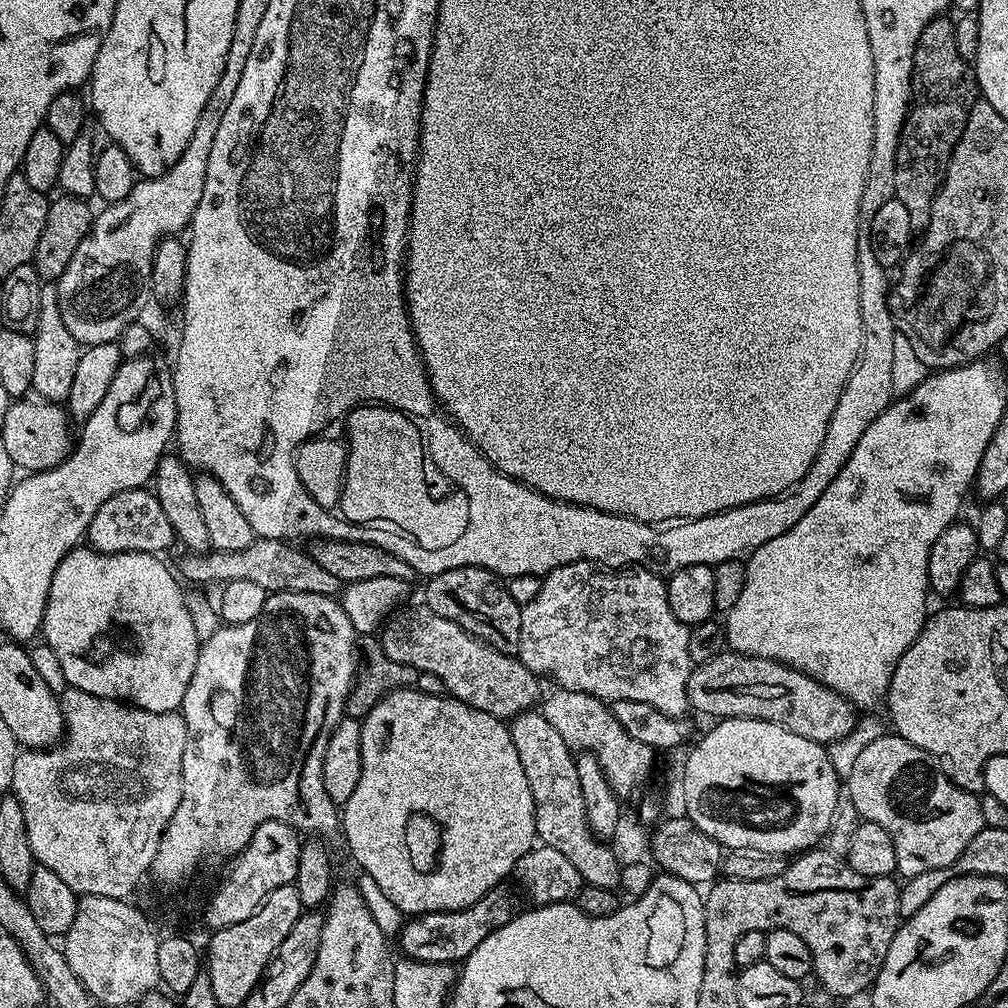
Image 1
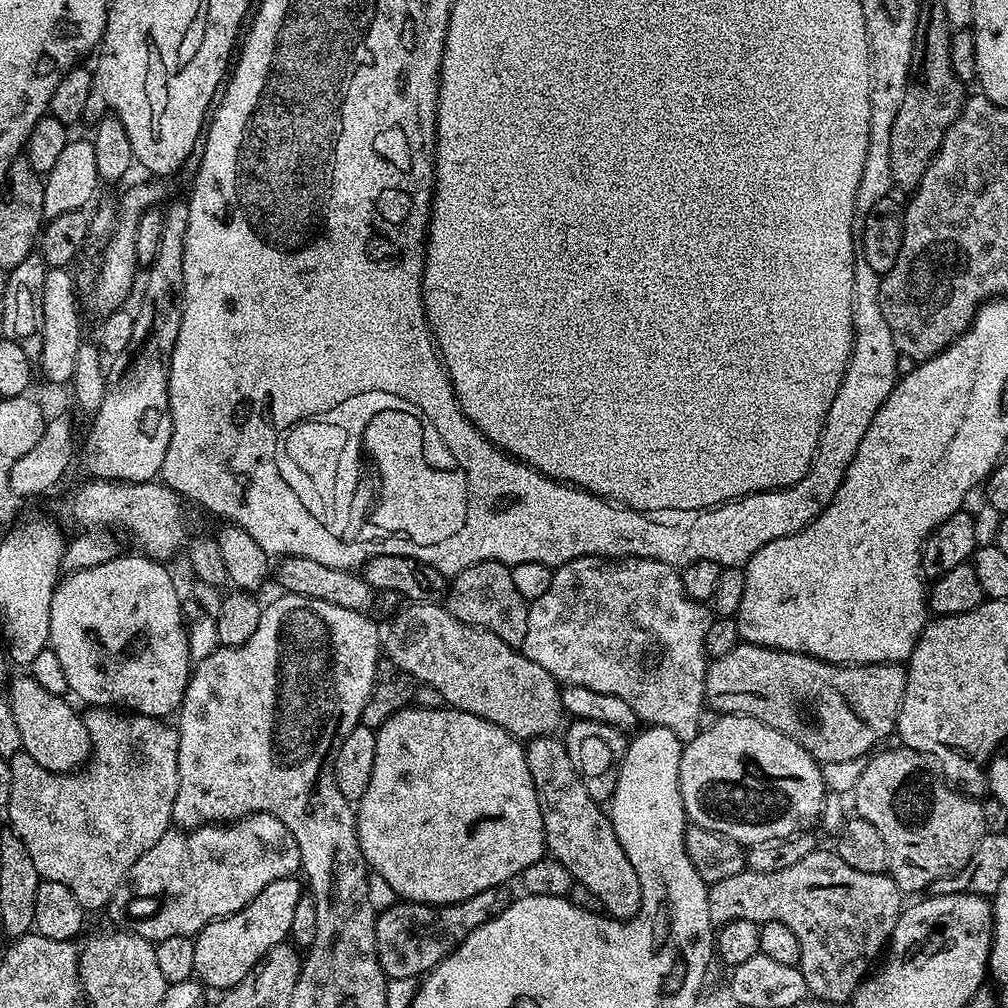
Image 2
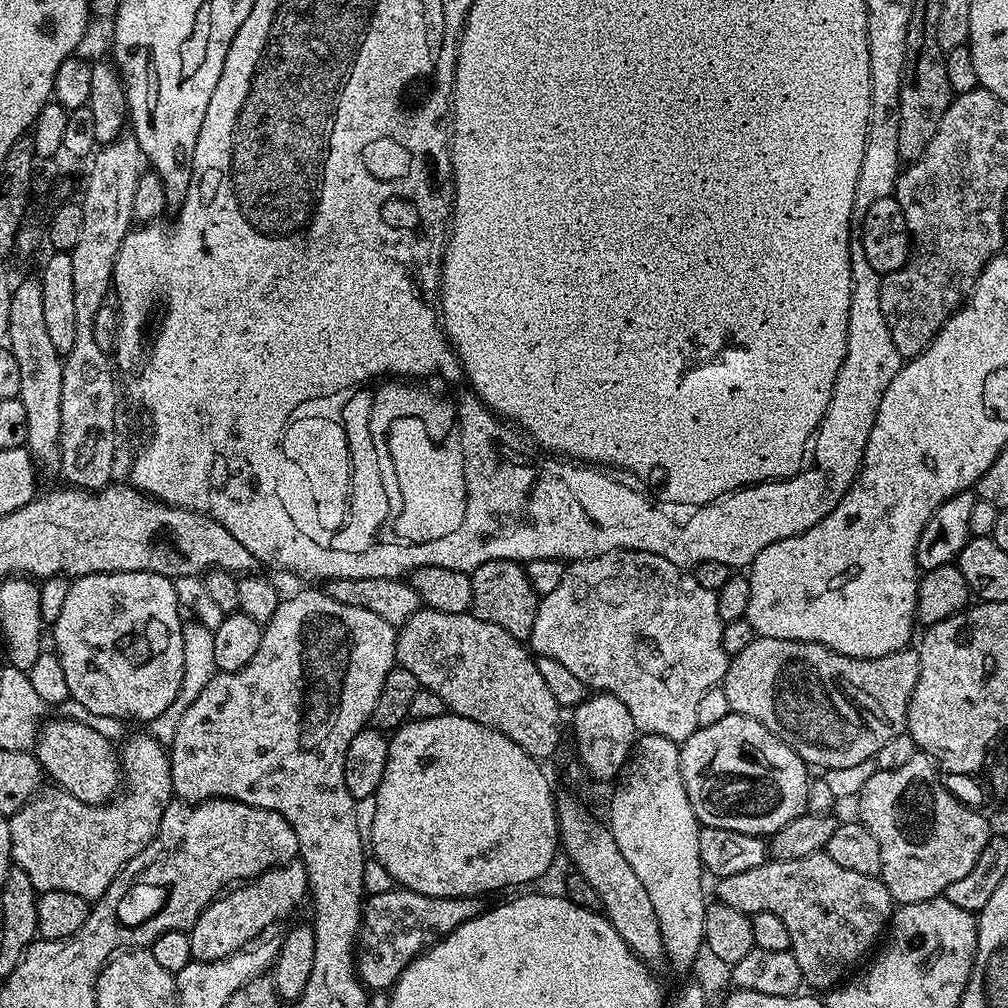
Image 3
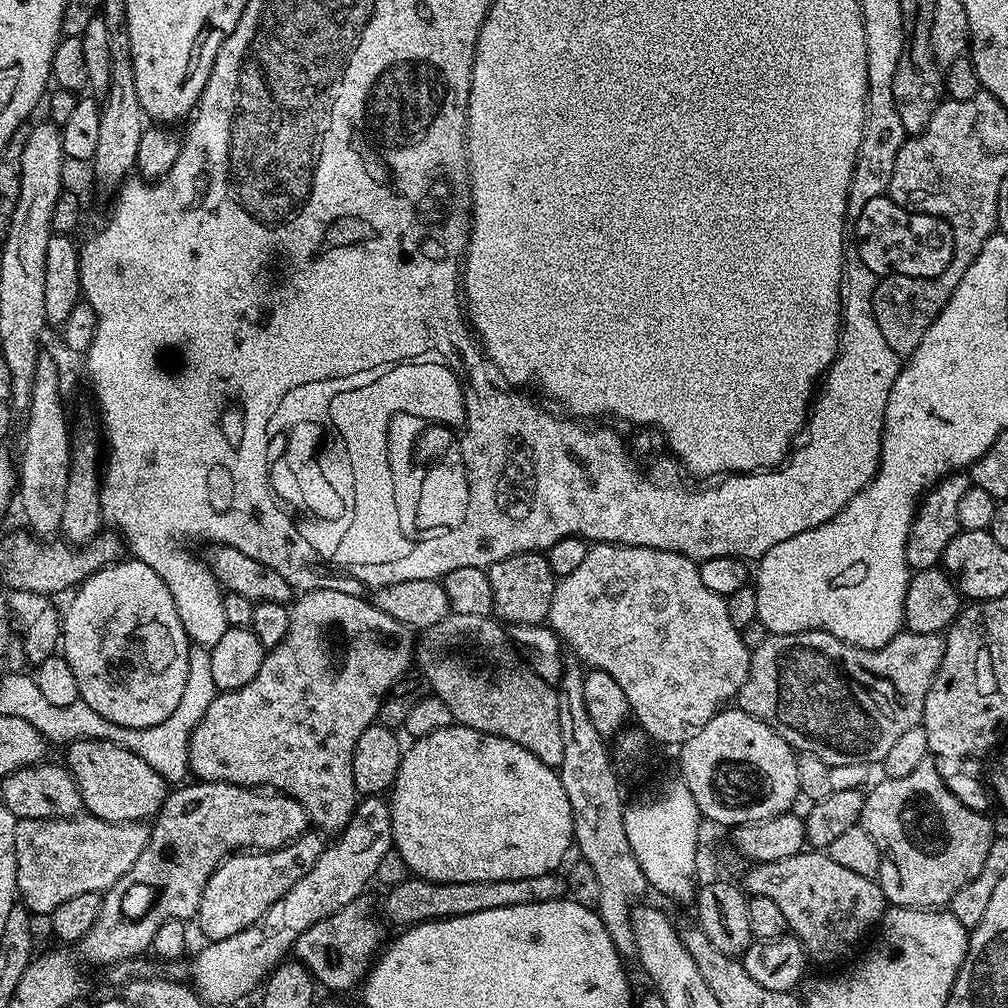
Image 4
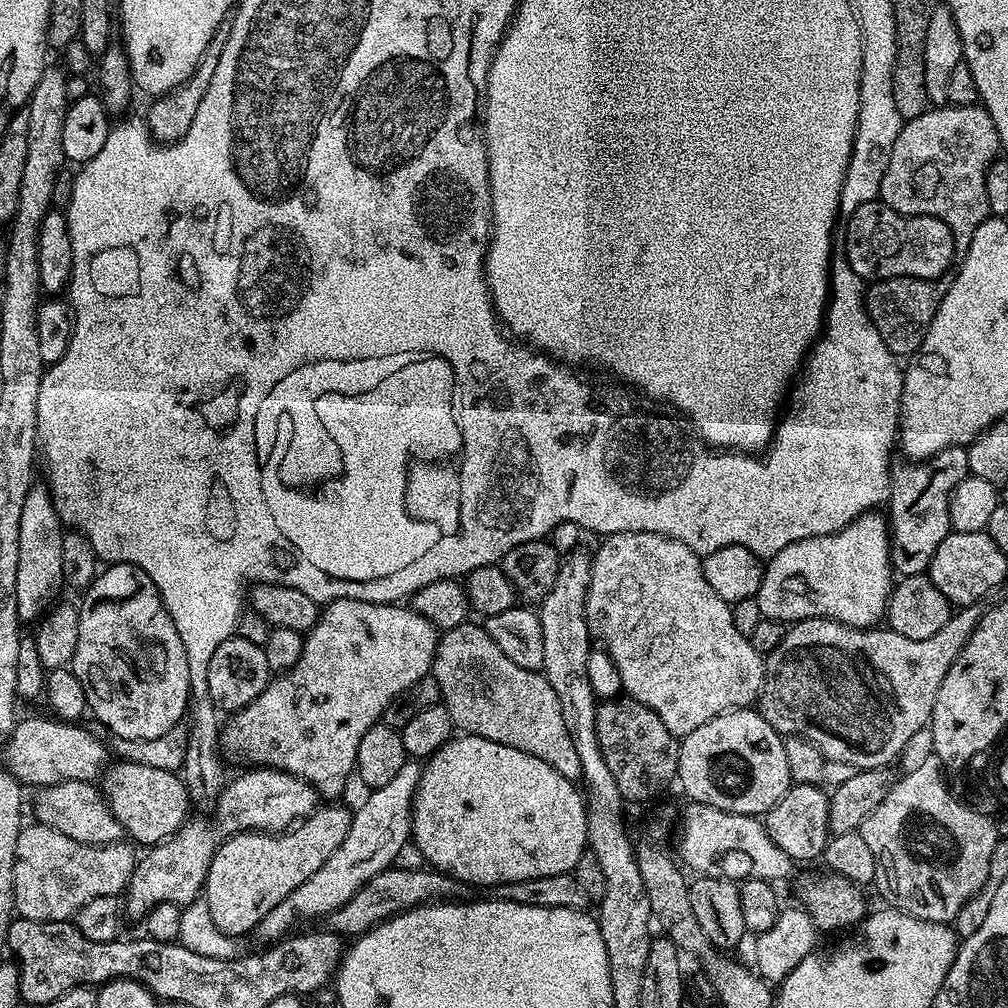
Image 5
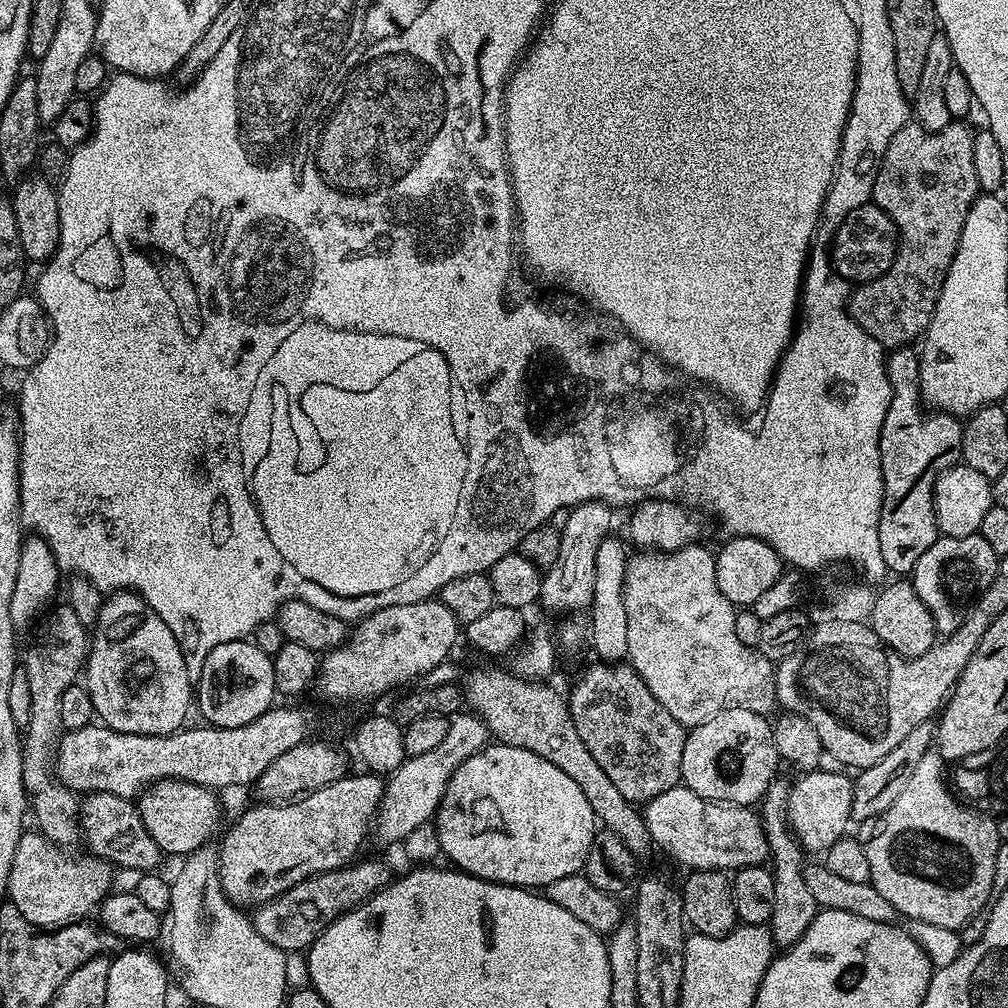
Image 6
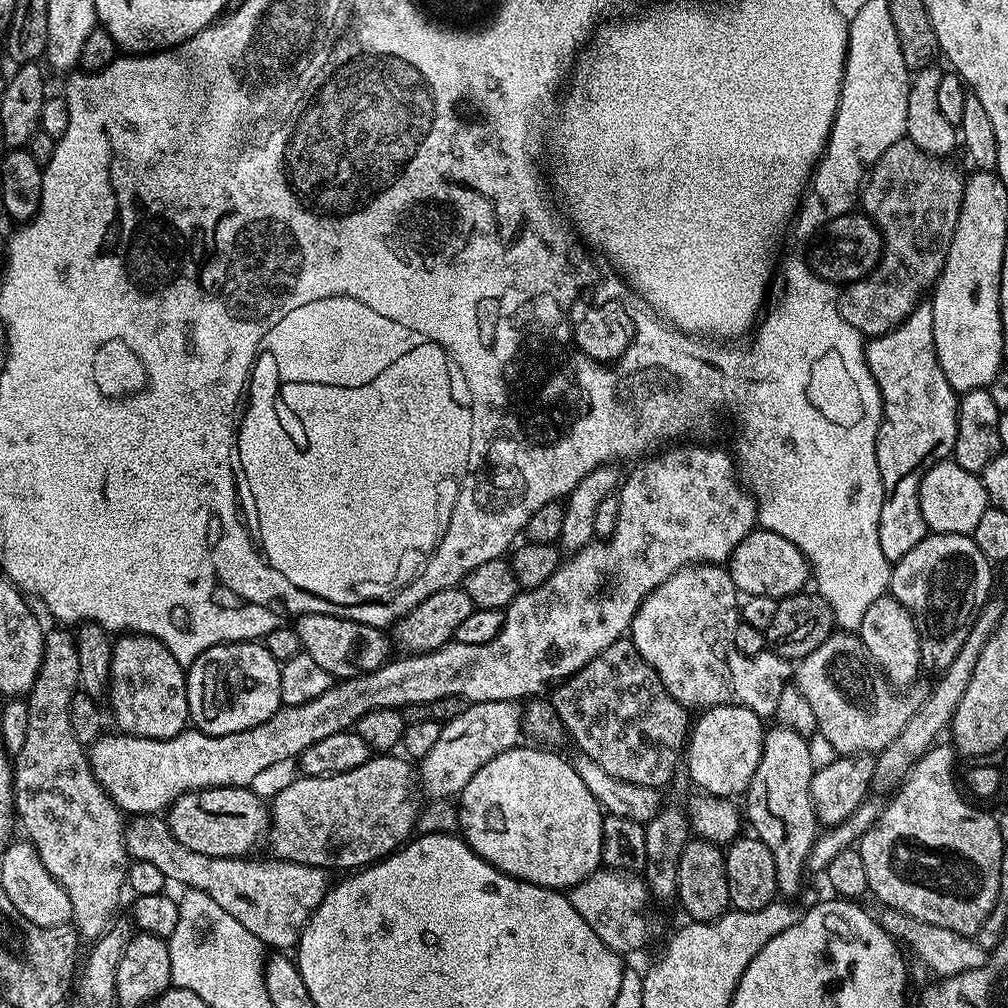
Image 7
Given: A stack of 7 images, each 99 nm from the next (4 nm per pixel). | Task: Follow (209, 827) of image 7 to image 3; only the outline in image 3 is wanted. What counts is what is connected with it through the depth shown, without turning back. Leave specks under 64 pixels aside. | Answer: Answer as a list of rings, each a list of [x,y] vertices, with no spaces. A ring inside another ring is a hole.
[[[47,719],[41,725],[40,735],[36,737],[34,755],[44,769],[45,777],[53,780],[57,789],[78,798],[78,802],[107,804],[121,789],[122,773],[117,745],[98,734],[98,730],[90,730],[90,726],[77,720]]]

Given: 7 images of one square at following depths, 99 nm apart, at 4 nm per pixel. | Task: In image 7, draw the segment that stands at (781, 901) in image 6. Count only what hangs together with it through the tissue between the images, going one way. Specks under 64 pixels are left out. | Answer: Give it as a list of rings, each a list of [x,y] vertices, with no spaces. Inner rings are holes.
[[[779,726],[769,727],[765,731],[762,758],[758,762],[758,770],[754,770],[754,778],[746,793],[746,799],[748,799],[746,820],[747,823],[748,820],[752,823],[751,831],[756,839],[764,843],[766,850],[770,850],[770,854],[774,854],[776,890],[784,898],[796,898],[796,895],[799,894],[800,887],[804,884],[804,876],[806,877],[808,855],[818,835],[816,811],[812,805],[813,771],[808,740],[805,737],[799,736],[794,730]]]

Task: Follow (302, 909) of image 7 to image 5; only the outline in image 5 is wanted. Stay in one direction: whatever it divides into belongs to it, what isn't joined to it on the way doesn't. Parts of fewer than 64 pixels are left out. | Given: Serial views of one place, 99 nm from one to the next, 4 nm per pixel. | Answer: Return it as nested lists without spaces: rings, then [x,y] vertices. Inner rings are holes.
[[[87,780],[58,782],[39,789],[35,794],[35,823],[50,826],[50,830],[58,830],[58,834],[66,834],[66,838],[74,838],[74,842],[83,844],[114,844],[125,839],[124,828],[95,783]],[[395,866],[382,870],[346,906],[334,910],[330,917],[331,931],[339,932],[341,937],[355,938],[369,932],[374,926],[378,926],[383,920],[389,920],[391,916],[397,916],[399,912],[405,912],[411,908],[417,908],[419,904],[429,902],[464,902],[469,899],[469,885],[455,880],[444,872],[429,870],[427,867],[418,870],[398,870]]]

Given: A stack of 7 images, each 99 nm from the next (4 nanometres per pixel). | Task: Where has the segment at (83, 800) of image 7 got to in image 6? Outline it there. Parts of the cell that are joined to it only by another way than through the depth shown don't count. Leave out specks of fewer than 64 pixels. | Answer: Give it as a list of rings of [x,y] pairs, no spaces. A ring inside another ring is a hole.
[[[67,602],[60,605],[39,621],[36,637],[28,648],[28,653],[23,653],[22,667],[26,670],[26,678],[30,681],[30,722],[22,736],[22,782],[27,799],[30,801],[30,812],[36,815],[35,827],[48,840],[61,846],[69,846],[75,840],[81,839],[80,831],[80,800],[77,793],[67,788],[54,771],[54,749],[59,745],[62,735],[62,714],[58,714],[58,702],[62,702],[62,694],[71,684],[77,683],[82,669],[88,658],[90,647],[90,632],[85,624],[78,622],[78,614],[74,614],[72,607]]]

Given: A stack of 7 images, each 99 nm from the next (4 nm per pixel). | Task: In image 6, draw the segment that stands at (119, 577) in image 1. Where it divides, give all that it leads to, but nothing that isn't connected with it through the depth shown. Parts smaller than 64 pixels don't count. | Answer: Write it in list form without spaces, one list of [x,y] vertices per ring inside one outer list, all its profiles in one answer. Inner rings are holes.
[[[117,590],[105,599],[94,625],[82,676],[99,723],[122,734],[169,736],[171,732],[179,732],[185,727],[188,707],[194,704],[194,685],[187,677],[184,651],[180,649],[170,626],[166,626],[166,622],[152,612],[148,603],[131,590]]]

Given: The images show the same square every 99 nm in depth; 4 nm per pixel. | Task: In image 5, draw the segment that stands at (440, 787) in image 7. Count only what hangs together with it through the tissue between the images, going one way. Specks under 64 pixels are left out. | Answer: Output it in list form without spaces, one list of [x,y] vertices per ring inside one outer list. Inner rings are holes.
[[[409,762],[394,774],[394,779],[386,782],[386,786],[371,789],[368,797],[360,804],[360,809],[352,812],[352,825],[342,838],[342,846],[322,862],[315,874],[310,874],[298,890],[294,890],[262,922],[254,929],[254,936],[266,942],[279,942],[293,931],[296,920],[312,920],[315,916],[331,917],[334,910],[346,906],[370,878],[377,876],[382,870],[394,865],[394,854],[398,854],[403,844],[409,843],[412,835],[412,799],[416,796],[416,787],[420,781],[422,768],[419,763]]]

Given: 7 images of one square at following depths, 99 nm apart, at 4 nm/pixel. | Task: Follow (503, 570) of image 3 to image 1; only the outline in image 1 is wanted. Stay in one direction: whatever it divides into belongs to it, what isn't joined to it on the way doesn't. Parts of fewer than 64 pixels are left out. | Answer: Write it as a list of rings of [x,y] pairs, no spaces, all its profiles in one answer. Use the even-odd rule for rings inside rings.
[[[458,566],[454,570],[446,570],[442,574],[431,577],[425,590],[426,607],[442,614],[442,618],[450,618],[462,630],[466,630],[474,638],[494,646],[507,656],[516,656],[522,642],[521,606],[511,597],[509,585],[495,572],[478,566]]]

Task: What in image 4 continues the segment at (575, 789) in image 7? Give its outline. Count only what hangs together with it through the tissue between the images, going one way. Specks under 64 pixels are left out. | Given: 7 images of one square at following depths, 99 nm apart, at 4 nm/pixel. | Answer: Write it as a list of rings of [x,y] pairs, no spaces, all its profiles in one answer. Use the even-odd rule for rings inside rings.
[[[452,723],[442,730],[434,730],[434,734],[426,734],[411,741],[412,745],[403,749],[398,774],[394,778],[390,789],[388,809],[392,823],[392,847],[406,862],[409,873],[413,877],[430,882],[445,884],[446,882],[502,882],[510,878],[538,878],[538,874],[556,872],[563,862],[568,848],[573,847],[572,839],[572,811],[570,798],[566,798],[566,790],[562,790],[560,773],[555,768],[546,766],[530,750],[522,750],[514,742],[501,736],[486,734],[482,730],[474,730],[470,726]]]

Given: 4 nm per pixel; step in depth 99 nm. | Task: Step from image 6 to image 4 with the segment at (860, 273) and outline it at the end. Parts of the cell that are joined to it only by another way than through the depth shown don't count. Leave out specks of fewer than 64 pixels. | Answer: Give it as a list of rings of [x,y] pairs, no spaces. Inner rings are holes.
[[[887,194],[870,198],[870,202],[862,206],[862,214],[855,216],[854,224],[855,250],[862,258],[862,266],[866,266],[877,278],[917,276],[929,280],[942,274],[956,253],[952,228],[942,218],[898,206]]]

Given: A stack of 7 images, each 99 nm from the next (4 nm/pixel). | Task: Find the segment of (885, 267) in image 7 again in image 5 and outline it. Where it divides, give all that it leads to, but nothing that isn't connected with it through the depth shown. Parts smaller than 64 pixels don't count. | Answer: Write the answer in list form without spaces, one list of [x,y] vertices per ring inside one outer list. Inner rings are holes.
[[[979,103],[929,107],[920,116],[905,120],[900,127],[898,142],[894,142],[894,150],[890,150],[886,174],[882,174],[879,199],[899,212],[933,216],[946,222],[953,234],[953,245],[960,250],[966,249],[970,246],[970,238],[974,238],[974,230],[978,230],[981,222],[990,215],[986,202],[986,170],[1001,152],[994,118],[990,118],[988,111]],[[903,276],[889,280],[877,280],[865,291],[864,309],[868,312],[874,330],[882,334],[882,342],[898,358],[911,358],[922,346],[922,338],[940,305],[941,289],[930,280]]]

